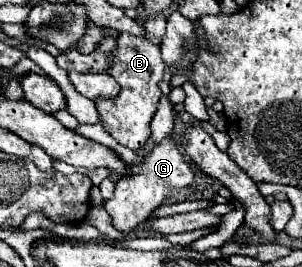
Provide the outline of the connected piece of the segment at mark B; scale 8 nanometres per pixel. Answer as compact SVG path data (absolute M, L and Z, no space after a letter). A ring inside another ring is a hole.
M122 33L118 37L118 49L114 53L114 65L110 67L110 75L118 81L120 93L116 101L98 99L96 109L102 119L104 129L122 145L138 151L150 137L150 117L154 115L156 103L162 97L158 83L162 81L166 63L162 61L160 47L150 43L144 37L134 37L130 33Z

